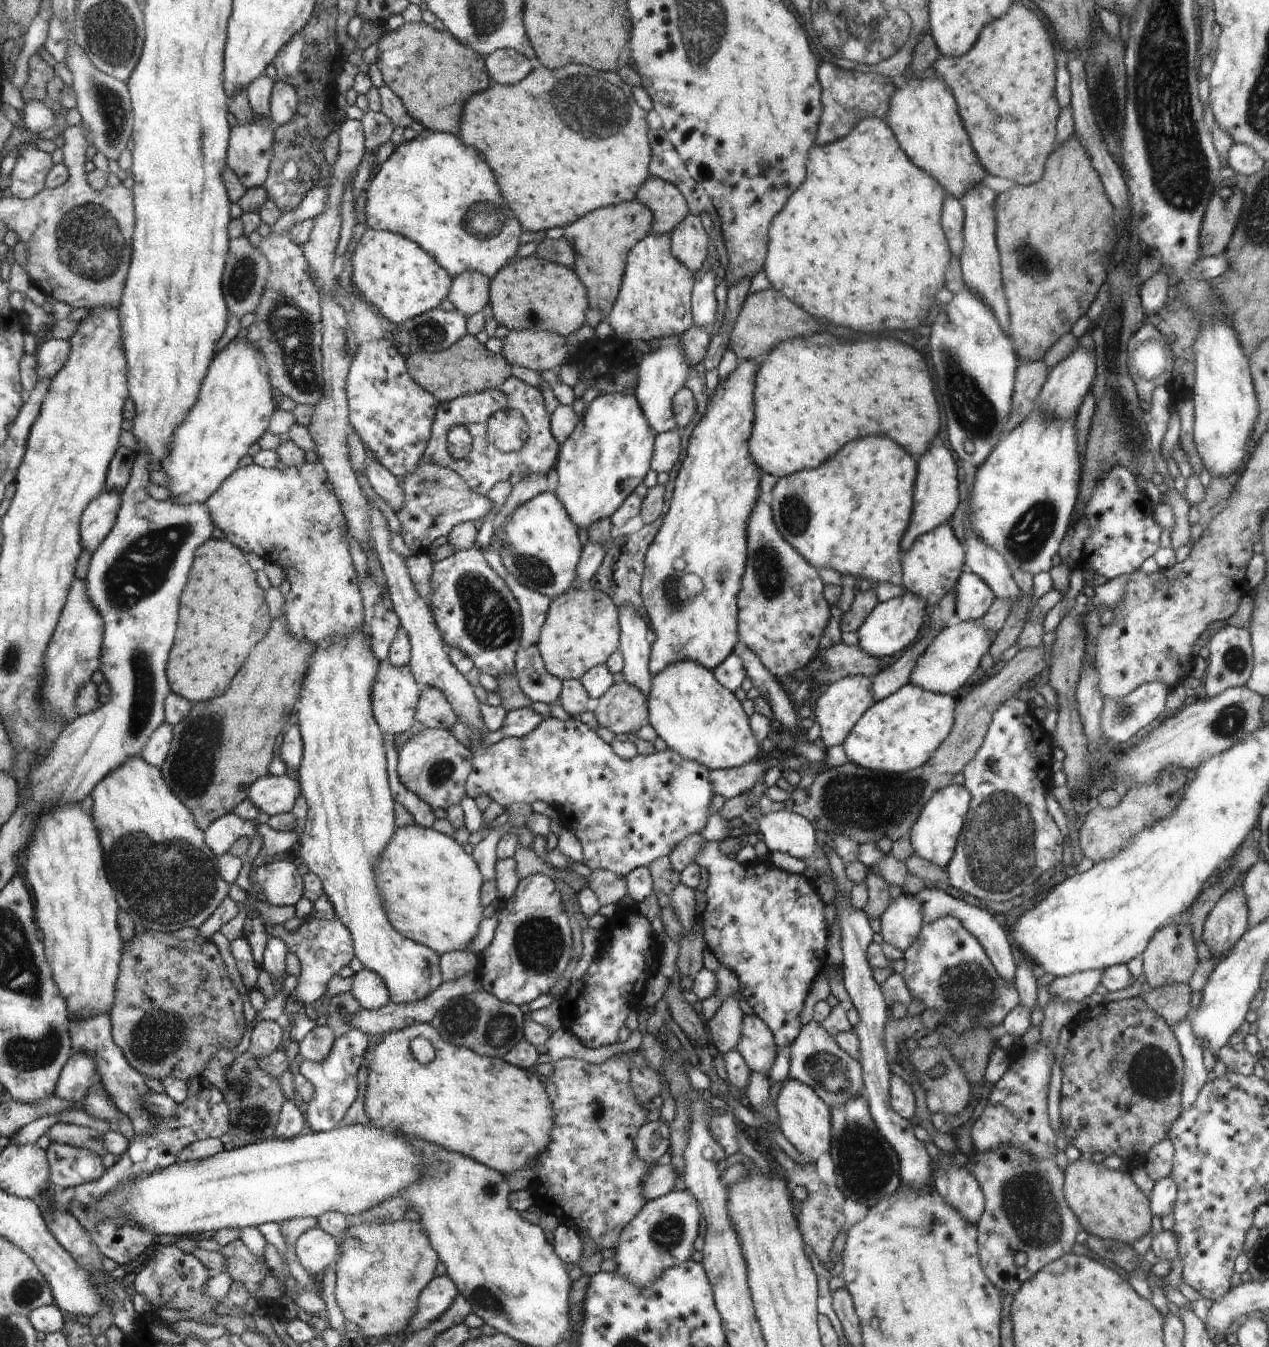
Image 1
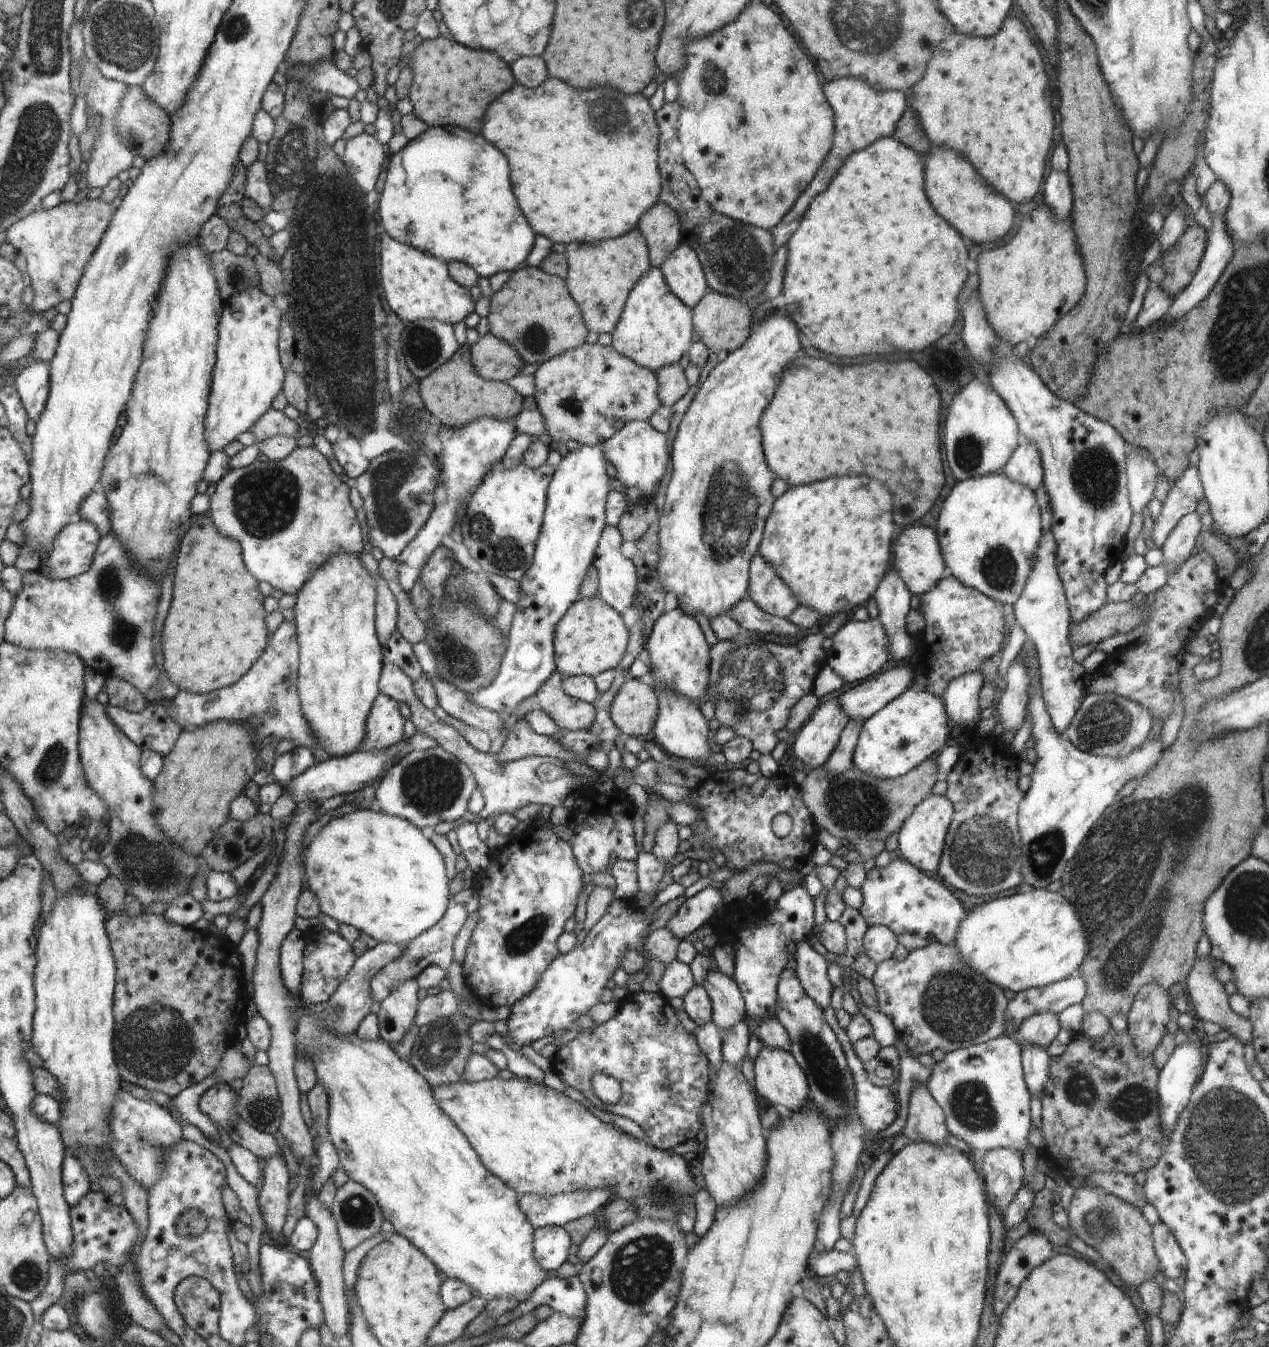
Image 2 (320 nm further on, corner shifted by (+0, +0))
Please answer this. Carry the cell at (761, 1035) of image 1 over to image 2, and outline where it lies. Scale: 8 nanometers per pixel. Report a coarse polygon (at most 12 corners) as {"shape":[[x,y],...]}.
{"shape":[[710,969],[703,982],[721,1033],[746,1016],[734,978]]}

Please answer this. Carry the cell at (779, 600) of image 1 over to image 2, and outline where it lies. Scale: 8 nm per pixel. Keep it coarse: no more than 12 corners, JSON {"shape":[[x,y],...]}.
{"shape":[[759,552],[747,594],[765,613],[786,619],[800,605]]}

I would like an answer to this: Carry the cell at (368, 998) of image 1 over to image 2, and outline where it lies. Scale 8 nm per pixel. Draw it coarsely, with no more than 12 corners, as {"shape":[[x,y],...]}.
{"shape":[[453,899],[436,924],[371,978],[382,1002],[430,966],[448,970],[468,914]]}

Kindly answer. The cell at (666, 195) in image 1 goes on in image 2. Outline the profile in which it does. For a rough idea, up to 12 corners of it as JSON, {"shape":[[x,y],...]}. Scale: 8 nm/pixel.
{"shape":[[662,200],[638,229],[660,268],[683,241],[679,214]]}

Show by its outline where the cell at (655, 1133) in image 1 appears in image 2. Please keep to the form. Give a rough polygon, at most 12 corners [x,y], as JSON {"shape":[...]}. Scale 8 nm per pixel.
{"shape":[[611,1191],[520,1195],[533,1227],[596,1215]]}

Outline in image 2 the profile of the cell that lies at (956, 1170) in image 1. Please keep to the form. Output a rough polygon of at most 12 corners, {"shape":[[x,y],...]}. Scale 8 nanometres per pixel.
{"shape":[[926,1084],[910,1088],[900,1134],[947,1144],[944,1111]]}

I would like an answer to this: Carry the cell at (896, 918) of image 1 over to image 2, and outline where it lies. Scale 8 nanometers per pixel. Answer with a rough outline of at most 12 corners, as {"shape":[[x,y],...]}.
{"shape":[[872,925],[863,949],[873,963],[894,958],[900,942],[886,925]]}

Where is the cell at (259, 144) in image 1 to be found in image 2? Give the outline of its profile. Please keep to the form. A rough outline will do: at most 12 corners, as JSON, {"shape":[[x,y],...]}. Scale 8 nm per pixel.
{"shape":[[257,160],[246,169],[245,194],[267,214],[273,210],[267,167]]}

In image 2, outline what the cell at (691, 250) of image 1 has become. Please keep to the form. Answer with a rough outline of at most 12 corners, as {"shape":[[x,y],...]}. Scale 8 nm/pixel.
{"shape":[[682,241],[659,268],[672,293],[695,308],[707,294],[699,255]]}

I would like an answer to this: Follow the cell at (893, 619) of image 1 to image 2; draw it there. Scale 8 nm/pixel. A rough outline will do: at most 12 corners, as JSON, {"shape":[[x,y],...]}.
{"shape":[[850,617],[825,662],[844,682],[882,670],[889,642],[878,619]]}

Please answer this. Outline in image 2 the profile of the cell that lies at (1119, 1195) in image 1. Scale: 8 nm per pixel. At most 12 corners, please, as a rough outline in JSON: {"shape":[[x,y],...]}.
{"shape":[[1079,1187],[1069,1230],[1129,1289],[1160,1267],[1139,1208]]}

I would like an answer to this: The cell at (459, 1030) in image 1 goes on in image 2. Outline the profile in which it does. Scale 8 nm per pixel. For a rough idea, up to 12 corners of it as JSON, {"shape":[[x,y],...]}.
{"shape":[[459,1011],[420,1027],[407,1060],[432,1089],[461,1079],[474,1043]]}

